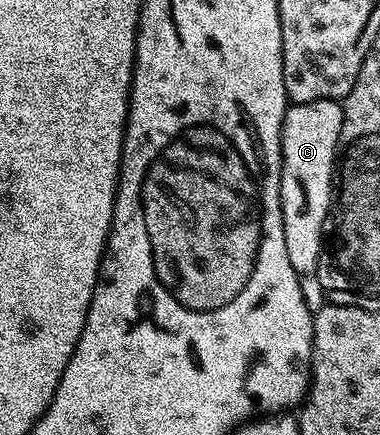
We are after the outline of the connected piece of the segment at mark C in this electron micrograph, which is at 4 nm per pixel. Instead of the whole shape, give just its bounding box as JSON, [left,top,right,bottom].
[280,99,343,277]

